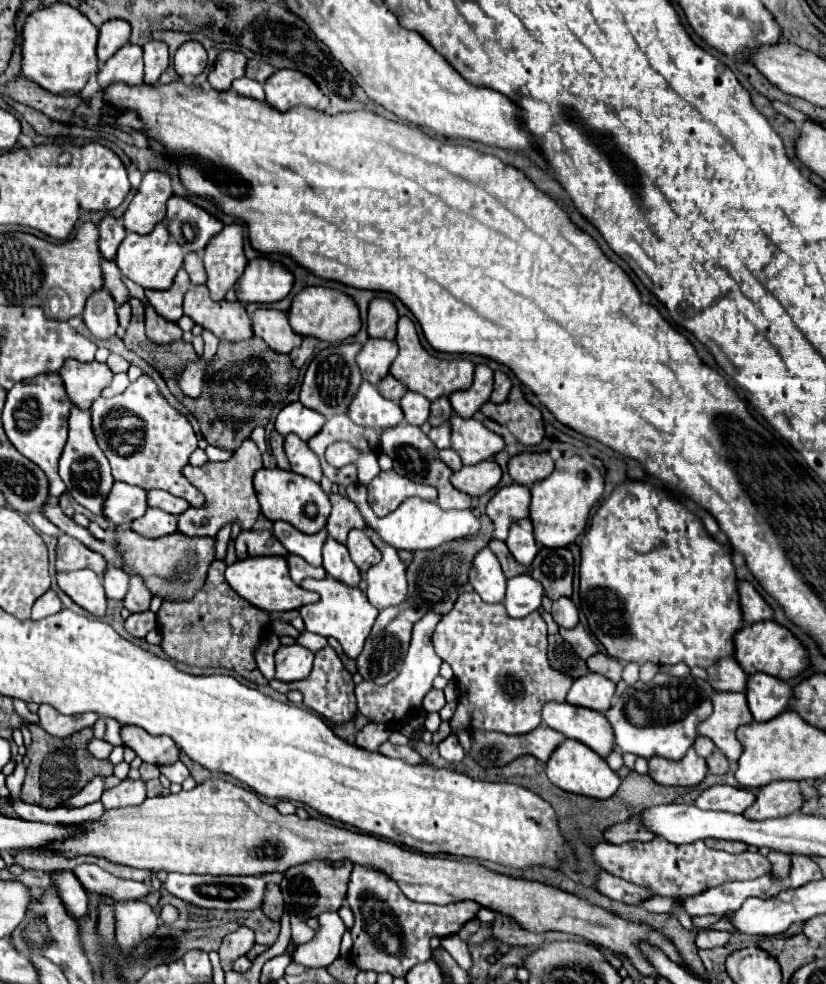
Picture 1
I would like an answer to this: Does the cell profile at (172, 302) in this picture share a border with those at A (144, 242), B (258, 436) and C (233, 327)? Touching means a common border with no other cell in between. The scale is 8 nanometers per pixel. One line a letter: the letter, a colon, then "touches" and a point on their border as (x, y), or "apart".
A: touches (166, 288)
B: apart
C: touches (182, 299)

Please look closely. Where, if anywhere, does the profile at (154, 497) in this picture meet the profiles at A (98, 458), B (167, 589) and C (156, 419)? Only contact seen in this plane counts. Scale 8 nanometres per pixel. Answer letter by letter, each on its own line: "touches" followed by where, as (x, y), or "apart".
A: apart
B: apart
C: touches (171, 494)

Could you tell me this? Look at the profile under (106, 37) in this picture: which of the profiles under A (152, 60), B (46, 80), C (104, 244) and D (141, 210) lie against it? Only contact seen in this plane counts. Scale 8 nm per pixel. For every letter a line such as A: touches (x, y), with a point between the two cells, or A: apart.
A: apart
B: touches (96, 46)
C: apart
D: apart

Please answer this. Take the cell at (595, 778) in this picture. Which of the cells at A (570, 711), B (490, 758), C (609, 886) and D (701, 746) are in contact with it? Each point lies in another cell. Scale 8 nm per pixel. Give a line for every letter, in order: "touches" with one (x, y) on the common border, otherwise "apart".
A: touches (586, 745)
B: touches (553, 750)
C: apart
D: apart

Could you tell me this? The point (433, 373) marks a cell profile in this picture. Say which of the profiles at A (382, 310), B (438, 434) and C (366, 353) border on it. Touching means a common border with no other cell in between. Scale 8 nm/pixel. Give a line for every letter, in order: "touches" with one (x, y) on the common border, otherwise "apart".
A: touches (396, 328)
B: apart
C: touches (395, 357)

